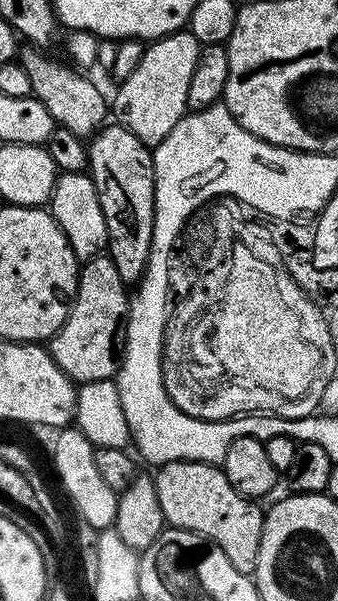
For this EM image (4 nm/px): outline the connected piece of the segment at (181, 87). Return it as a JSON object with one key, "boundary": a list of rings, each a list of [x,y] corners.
{"boundary":[[[189,31],[169,33],[167,37],[160,37],[149,42],[142,50],[142,58],[136,71],[132,71],[128,75],[128,79],[124,79],[117,86],[118,90],[114,93],[114,101],[112,97],[112,113],[113,116],[114,113],[118,116],[115,117],[117,124],[132,131],[132,135],[136,135],[136,139],[140,139],[145,145],[151,147],[168,139],[172,127],[176,127],[176,123],[180,123],[180,119],[185,117],[188,112],[186,107],[188,86],[192,79],[192,71],[196,71],[199,48],[198,41]]]}

